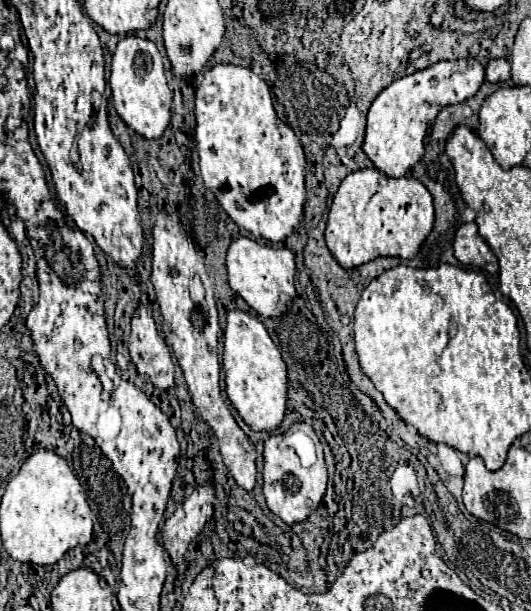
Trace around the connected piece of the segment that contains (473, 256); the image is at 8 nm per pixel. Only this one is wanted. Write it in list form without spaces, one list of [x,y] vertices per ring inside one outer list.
[[[475,222],[463,224],[457,230],[453,248],[455,248],[455,256],[461,264],[481,268],[483,272],[489,272],[489,274],[497,274],[497,258],[495,258],[491,246],[479,236]]]

